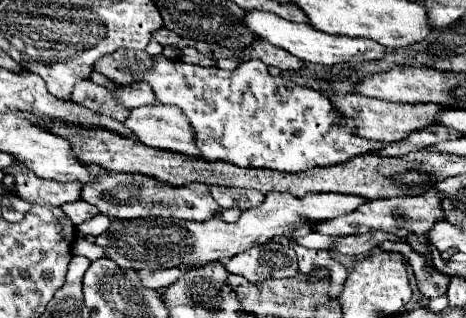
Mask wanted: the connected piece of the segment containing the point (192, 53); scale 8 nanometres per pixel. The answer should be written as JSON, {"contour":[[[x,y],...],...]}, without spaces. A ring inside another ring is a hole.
{"contour":[[[183,48],[181,50],[181,56],[179,56],[181,62],[185,64],[197,64],[197,66],[215,66],[213,60],[209,60],[207,56],[203,56],[201,52],[197,52],[195,48]]]}

